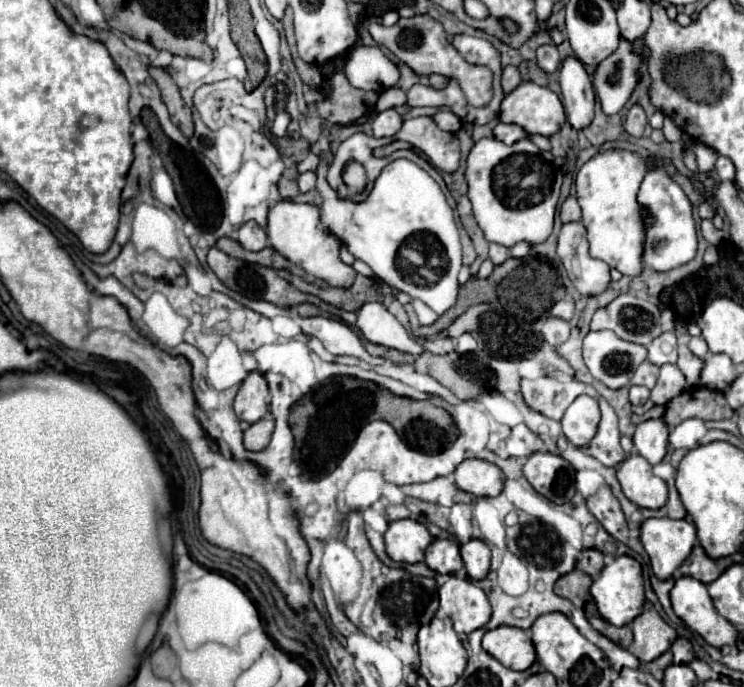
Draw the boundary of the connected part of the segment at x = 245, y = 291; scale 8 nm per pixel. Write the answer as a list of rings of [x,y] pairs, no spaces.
[[[212,247],[212,249],[208,251],[208,265],[210,265],[210,269],[216,273],[216,277],[218,277],[228,289],[232,289],[232,291],[236,291],[236,293],[240,293],[240,295],[244,295],[244,297],[248,297],[248,299],[262,299],[262,301],[274,303],[274,305],[278,305],[278,307],[292,307],[292,305],[300,305],[300,303],[312,303],[312,305],[320,307],[322,311],[328,311],[328,313],[332,313],[332,315],[336,315],[338,319],[342,319],[342,321],[348,323],[348,325],[354,325],[354,323],[356,323],[356,313],[348,313],[348,311],[344,311],[344,309],[332,307],[332,305],[320,301],[320,299],[314,297],[314,295],[308,295],[308,293],[298,291],[298,289],[292,287],[286,279],[278,277],[278,273],[276,273],[272,267],[264,267],[264,265],[258,265],[258,263],[246,263],[246,261],[242,261],[242,259],[234,259],[234,257],[226,255],[224,251],[220,251],[220,249],[216,249],[216,247]]]

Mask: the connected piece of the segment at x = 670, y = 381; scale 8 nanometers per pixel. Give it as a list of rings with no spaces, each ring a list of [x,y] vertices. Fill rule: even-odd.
[[[662,365],[658,383],[652,389],[652,401],[656,405],[666,405],[670,399],[674,399],[676,395],[680,395],[686,389],[688,389],[688,385],[686,385],[682,371],[676,365]]]

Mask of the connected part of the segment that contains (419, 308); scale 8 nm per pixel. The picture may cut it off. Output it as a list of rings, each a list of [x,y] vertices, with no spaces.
[[[414,299],[412,305],[414,305],[414,309],[416,309],[416,315],[418,315],[418,319],[420,319],[420,325],[432,325],[432,323],[440,317],[440,315],[436,315],[428,305],[424,305],[424,303],[418,301],[418,299]]]

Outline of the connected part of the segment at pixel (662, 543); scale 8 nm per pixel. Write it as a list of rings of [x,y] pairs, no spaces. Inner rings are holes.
[[[648,519],[642,523],[640,541],[650,555],[658,579],[670,579],[696,543],[696,527],[686,519]]]

